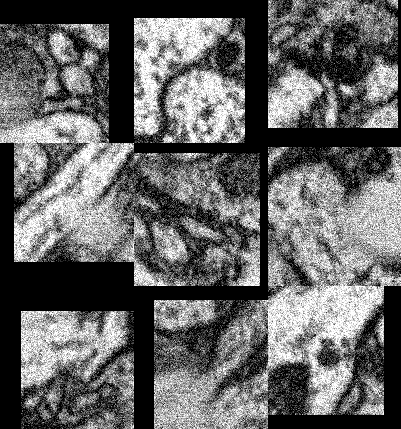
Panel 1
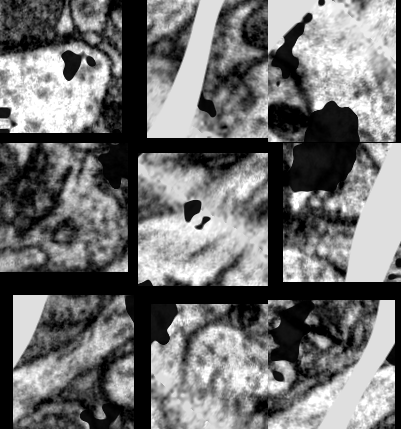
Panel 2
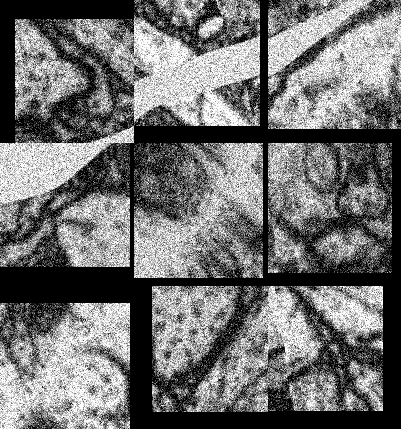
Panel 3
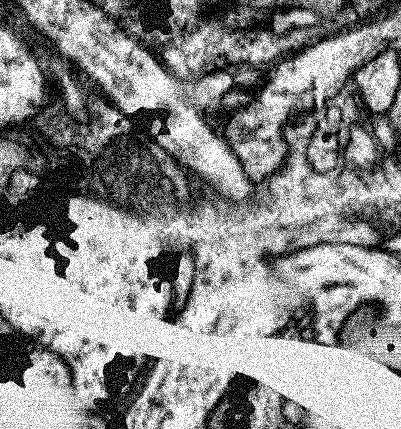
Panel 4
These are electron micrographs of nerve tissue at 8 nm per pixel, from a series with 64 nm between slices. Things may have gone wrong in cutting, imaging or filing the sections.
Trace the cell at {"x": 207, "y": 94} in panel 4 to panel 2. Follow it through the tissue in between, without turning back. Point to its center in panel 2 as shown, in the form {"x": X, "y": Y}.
{"x": 323, "y": 342}

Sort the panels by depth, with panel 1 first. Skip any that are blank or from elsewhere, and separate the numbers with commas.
1, 2, 3, 4

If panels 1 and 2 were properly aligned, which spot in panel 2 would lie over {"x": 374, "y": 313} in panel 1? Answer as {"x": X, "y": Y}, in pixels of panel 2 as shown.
{"x": 230, "y": 263}

